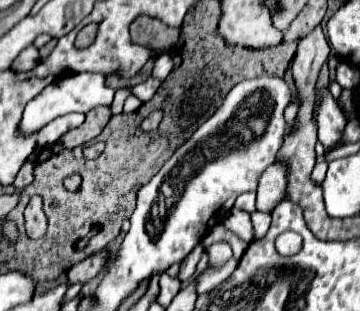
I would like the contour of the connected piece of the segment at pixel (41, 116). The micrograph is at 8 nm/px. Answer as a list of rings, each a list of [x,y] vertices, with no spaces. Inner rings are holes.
[[[79,72],[79,74],[71,74],[67,78],[59,78],[59,80],[51,82],[39,96],[35,96],[25,106],[19,132],[29,136],[29,134],[35,134],[37,130],[41,130],[43,126],[47,126],[51,120],[55,120],[61,114],[67,114],[67,112],[83,112],[83,114],[87,114],[91,108],[95,108],[99,104],[107,104],[109,106],[113,102],[115,90],[107,87],[105,80],[106,76],[103,76],[103,74]]]

